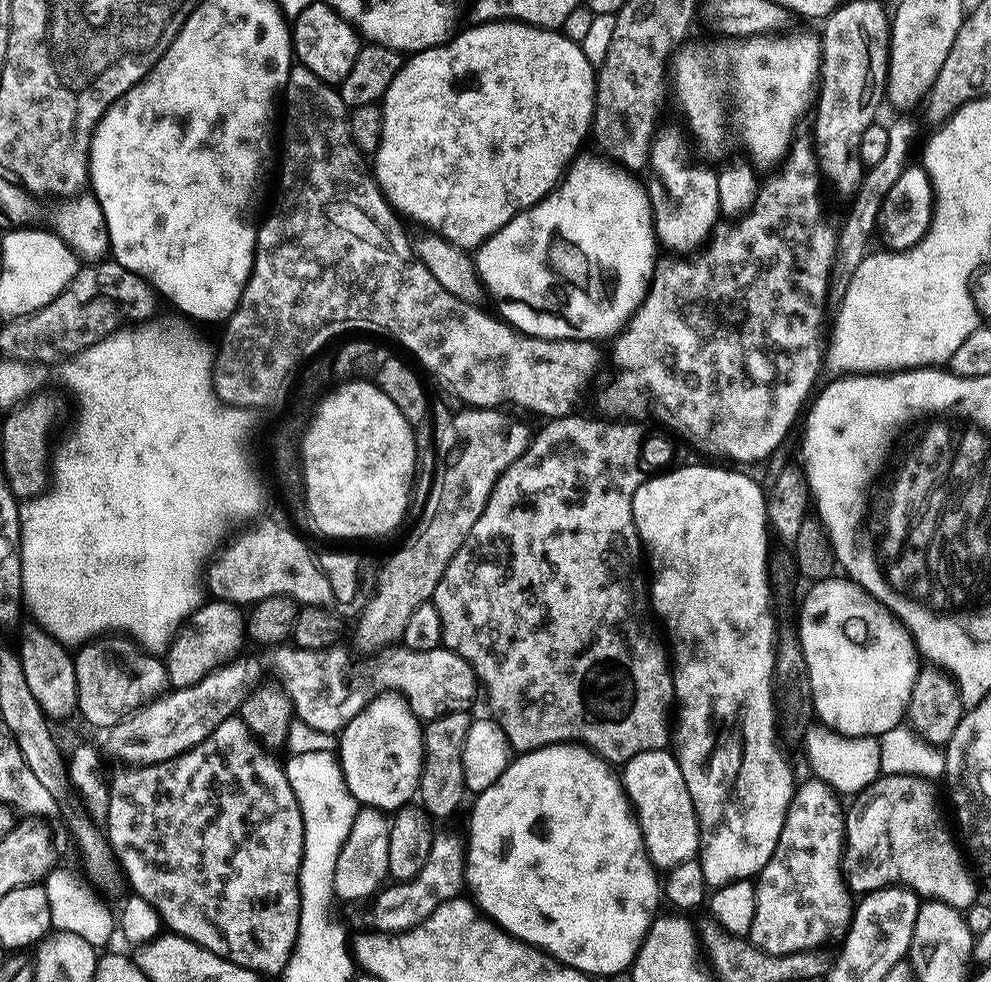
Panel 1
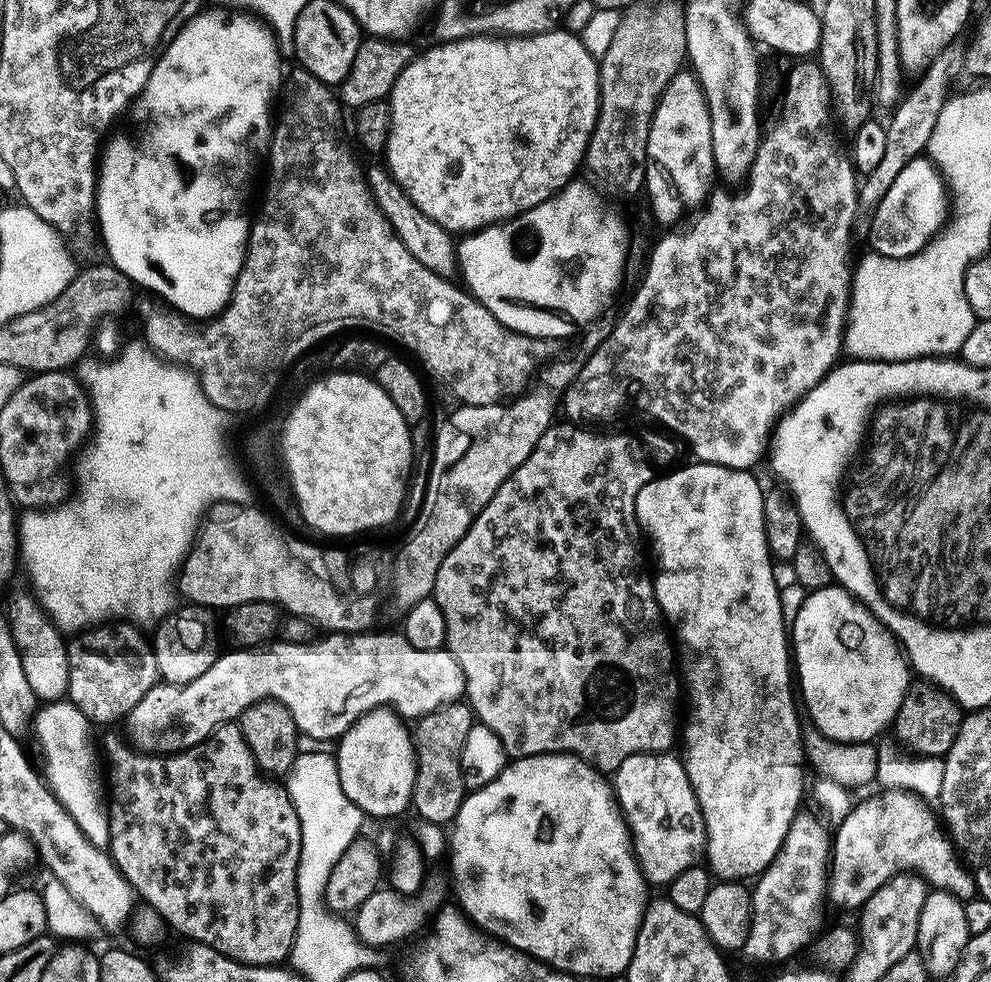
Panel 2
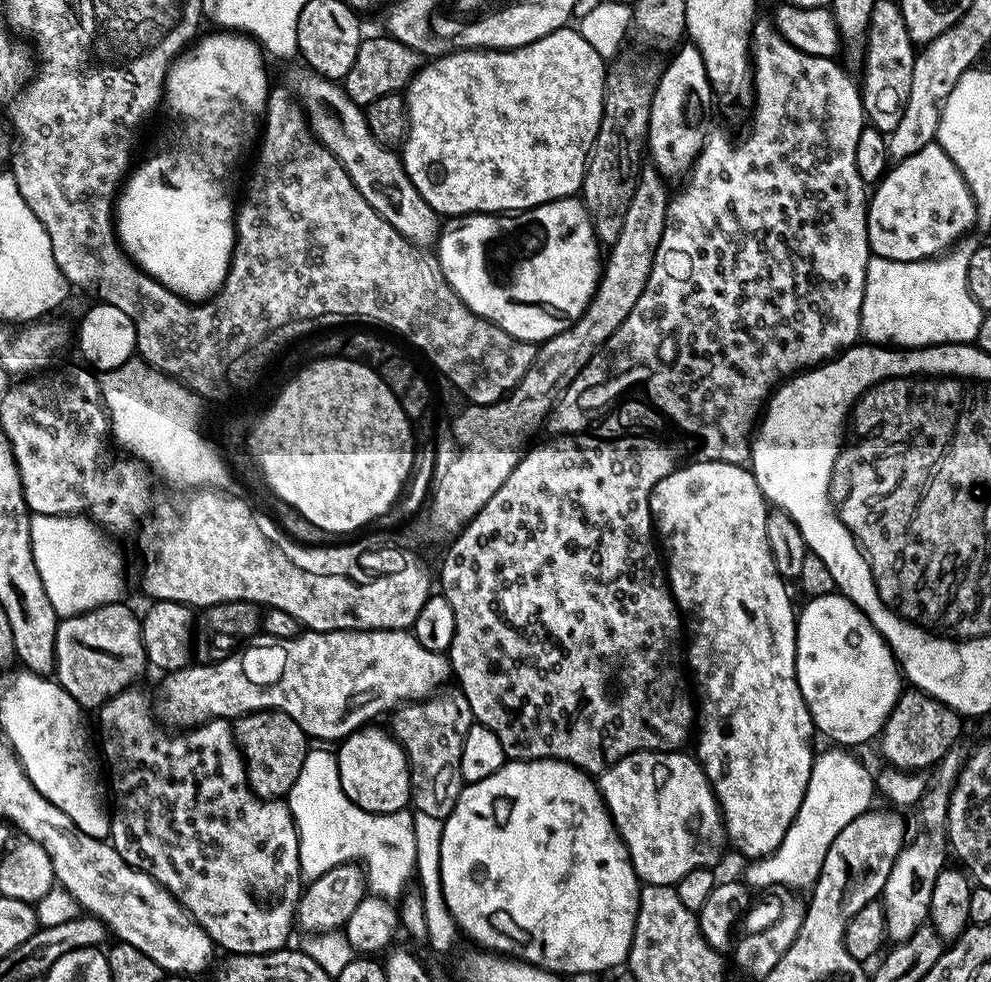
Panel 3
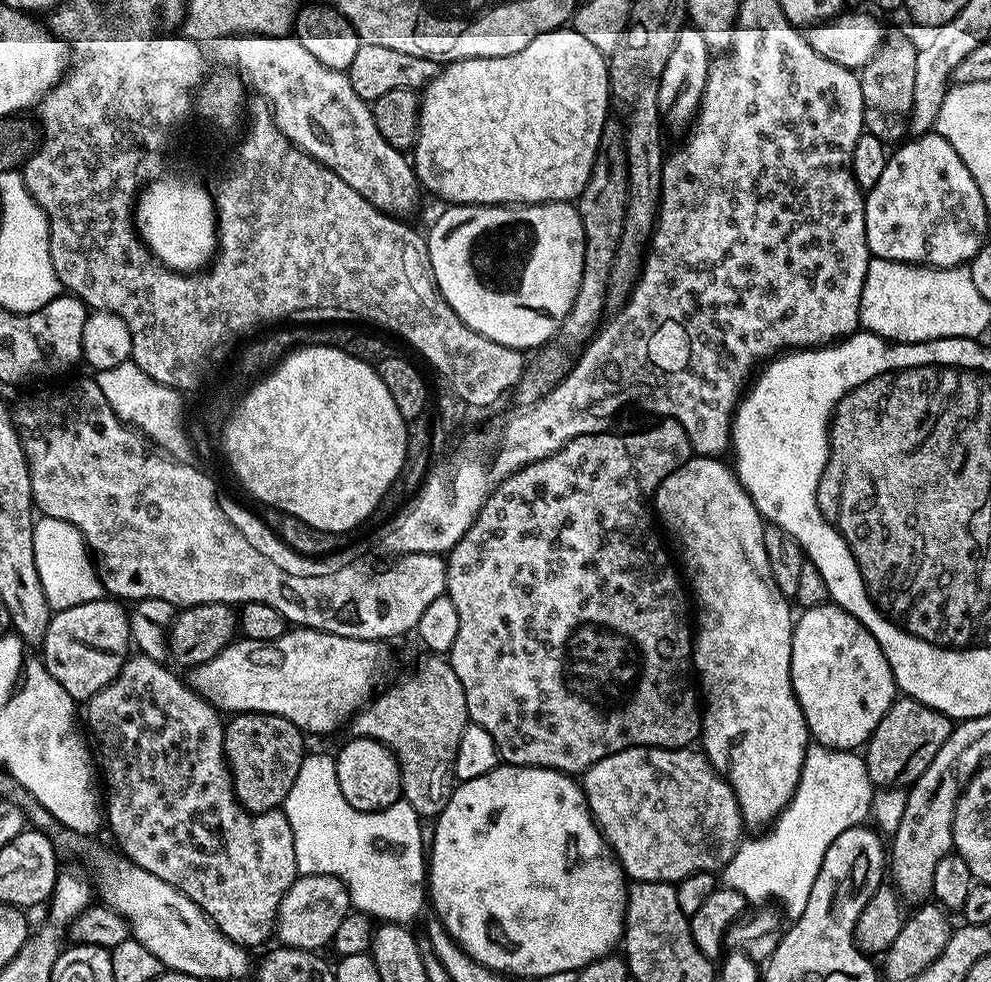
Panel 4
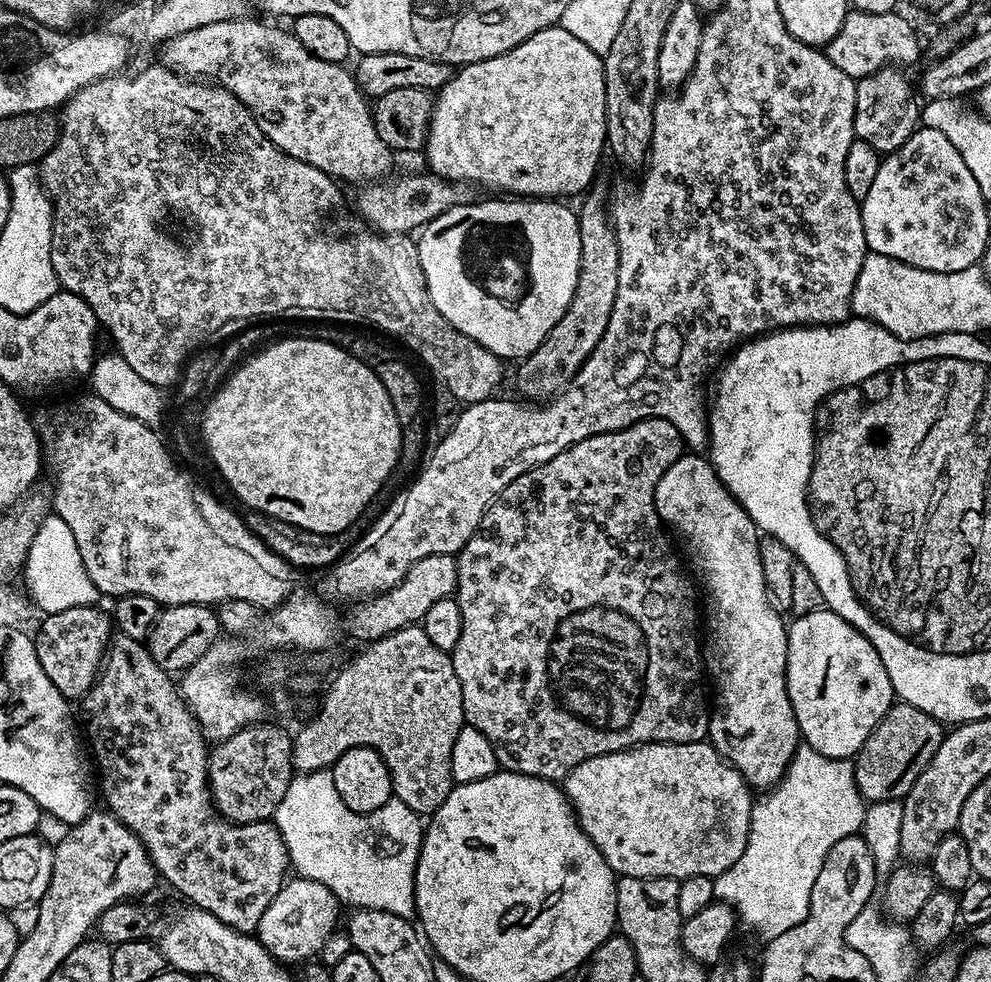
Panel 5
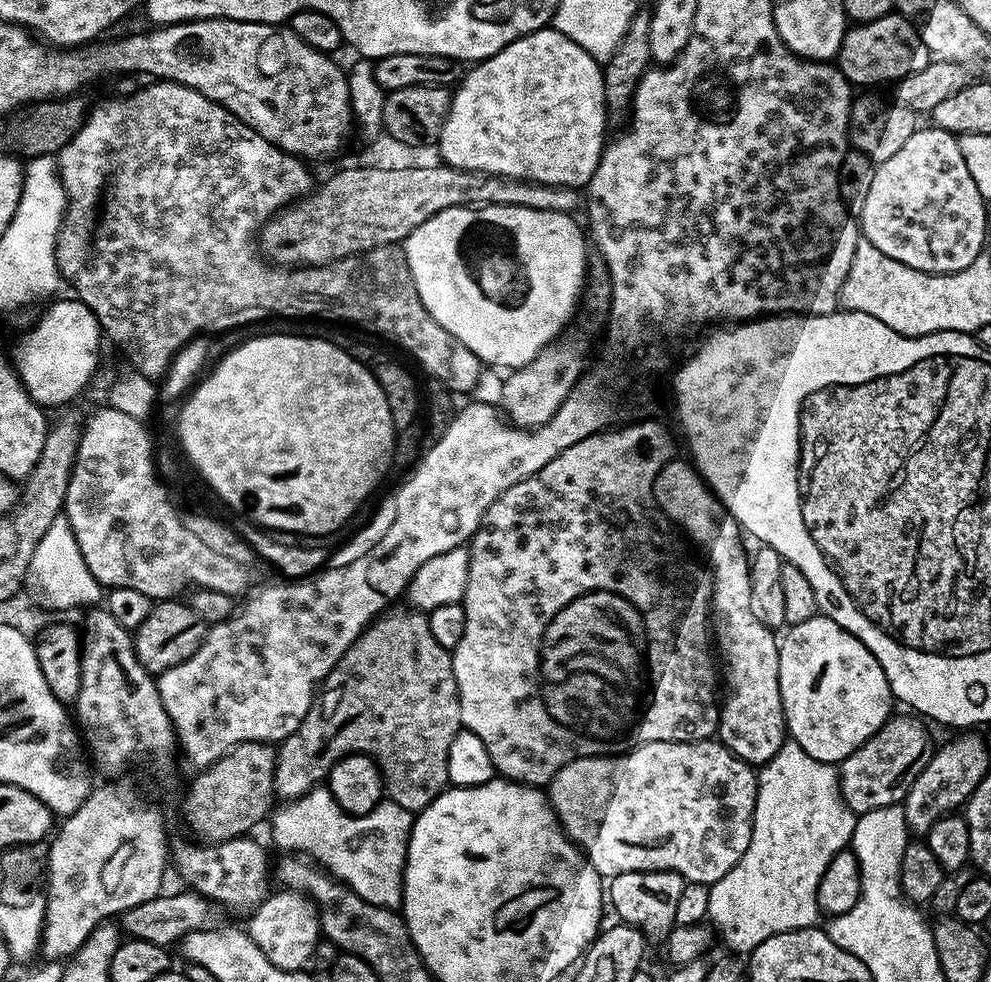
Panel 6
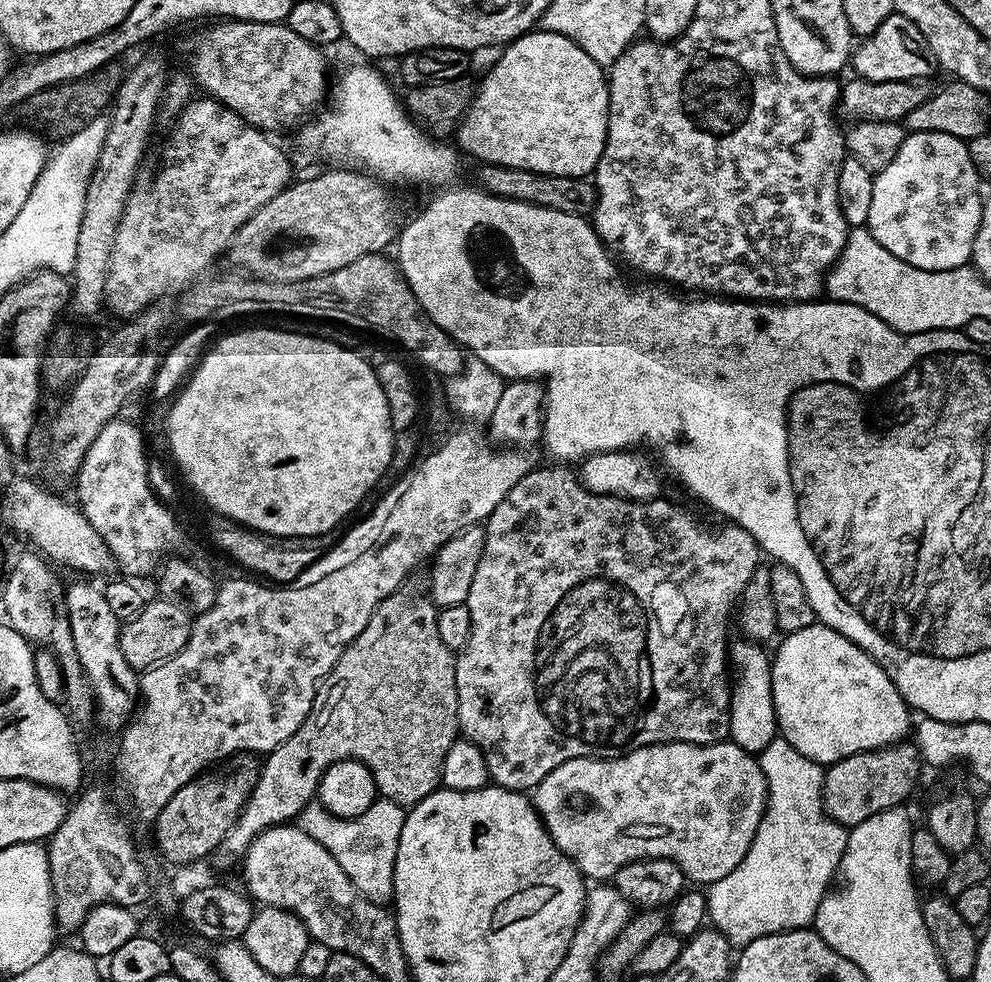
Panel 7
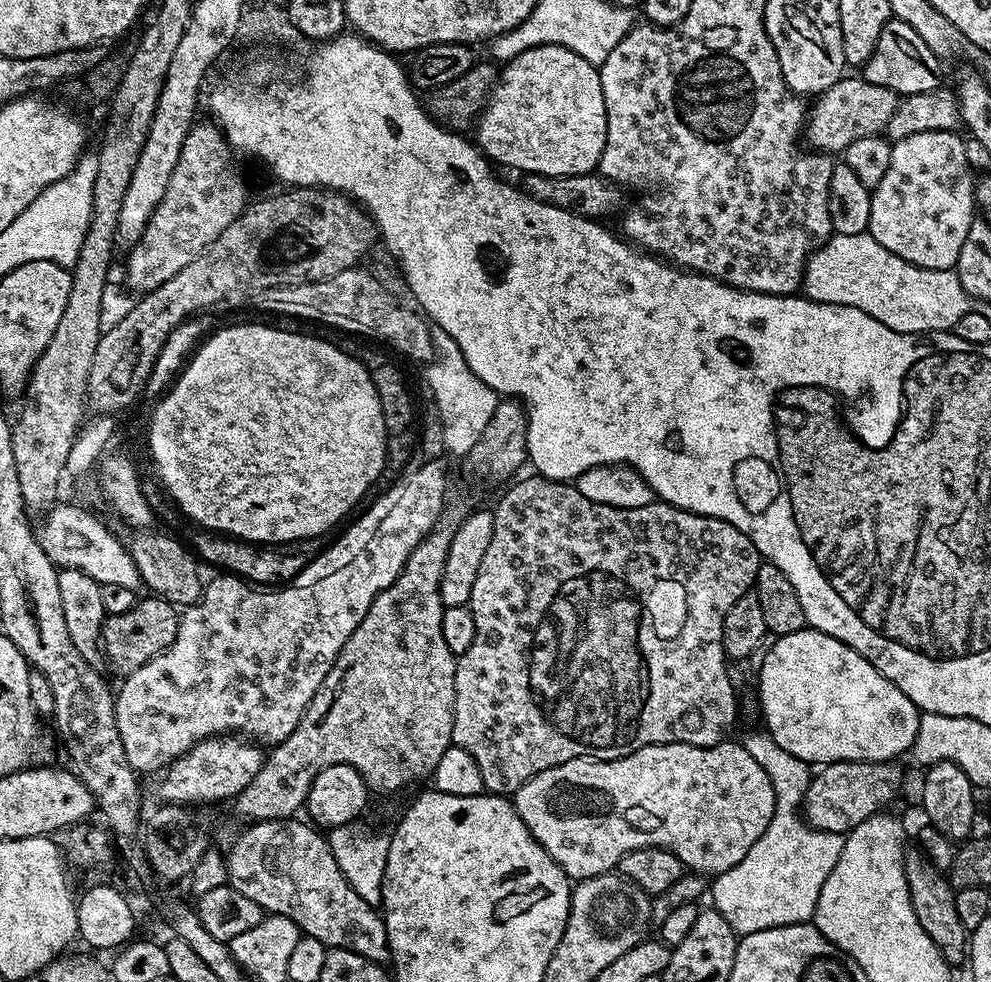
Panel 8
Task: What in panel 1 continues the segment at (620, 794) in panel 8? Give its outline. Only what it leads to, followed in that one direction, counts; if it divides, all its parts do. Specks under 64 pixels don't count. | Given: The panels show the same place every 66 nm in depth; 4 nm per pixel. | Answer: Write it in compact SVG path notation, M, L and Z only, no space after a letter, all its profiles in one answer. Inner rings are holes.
M671 751L643 752L622 768L624 794L640 826L644 838L644 851L648 859L660 870L669 870L686 862L697 859L700 851L700 823L686 790L682 770Z

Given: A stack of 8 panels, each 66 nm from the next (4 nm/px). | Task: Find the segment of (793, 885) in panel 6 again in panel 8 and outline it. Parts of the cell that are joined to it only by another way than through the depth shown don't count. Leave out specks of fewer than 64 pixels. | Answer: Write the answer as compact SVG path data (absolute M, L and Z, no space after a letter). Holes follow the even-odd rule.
M767 730L748 732L742 743L750 758L766 770L774 786L774 818L770 826L746 850L746 858L730 870L720 873L710 884L711 907L730 922L737 937L749 936L758 930L770 930L778 926L803 925L803 920L811 921L816 915L818 894L842 854L844 836L838 832L823 832L813 828L802 815L804 795L808 789L810 766L806 761L794 758L774 742Z

